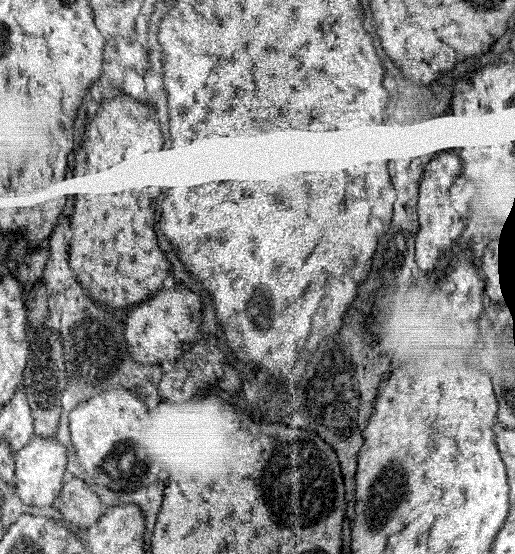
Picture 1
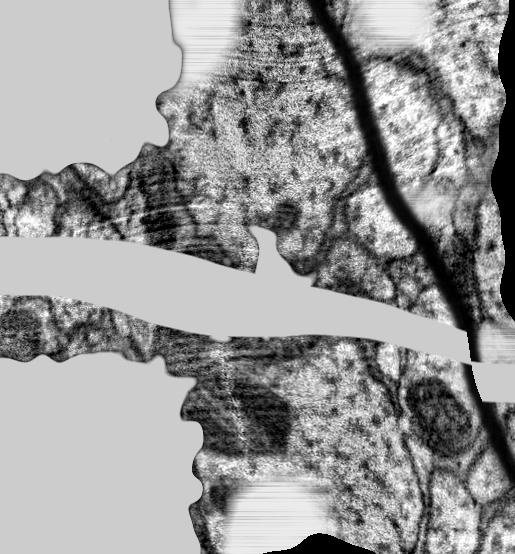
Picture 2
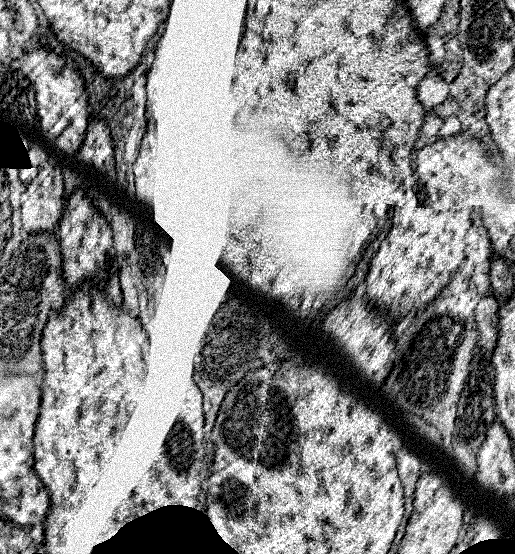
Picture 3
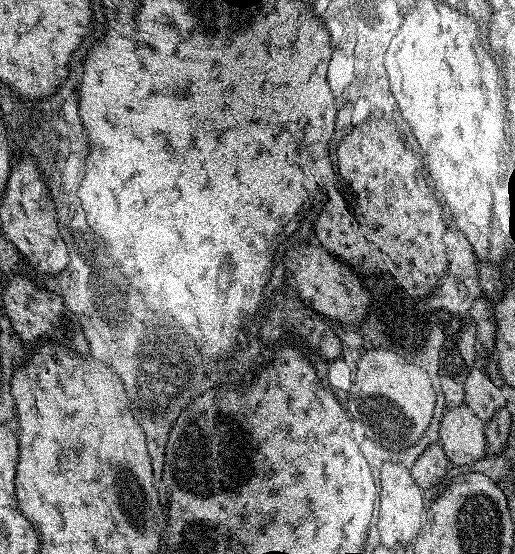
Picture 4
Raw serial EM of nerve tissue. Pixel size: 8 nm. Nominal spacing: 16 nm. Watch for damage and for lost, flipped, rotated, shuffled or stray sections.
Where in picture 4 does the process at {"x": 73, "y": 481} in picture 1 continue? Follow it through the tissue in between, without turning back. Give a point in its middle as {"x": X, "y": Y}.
{"x": 430, "y": 468}

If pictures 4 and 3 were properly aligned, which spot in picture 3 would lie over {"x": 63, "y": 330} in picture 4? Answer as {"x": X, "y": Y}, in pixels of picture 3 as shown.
{"x": 104, "y": 276}

